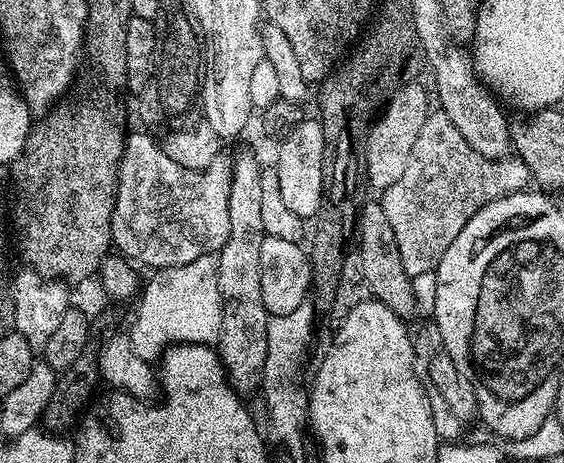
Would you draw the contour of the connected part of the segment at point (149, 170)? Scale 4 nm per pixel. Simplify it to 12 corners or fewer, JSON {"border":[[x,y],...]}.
{"border":[[149,134],[117,164],[112,245],[154,271],[216,255],[230,159],[183,168]]}

